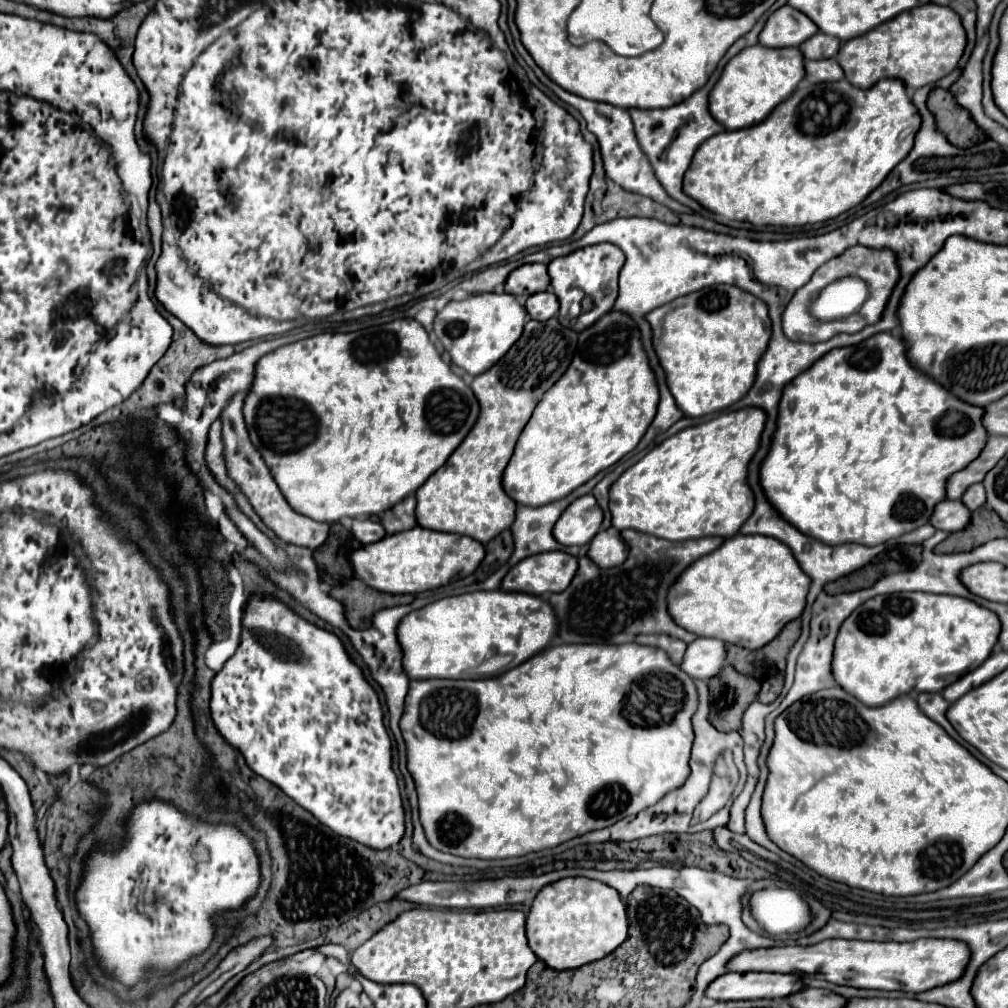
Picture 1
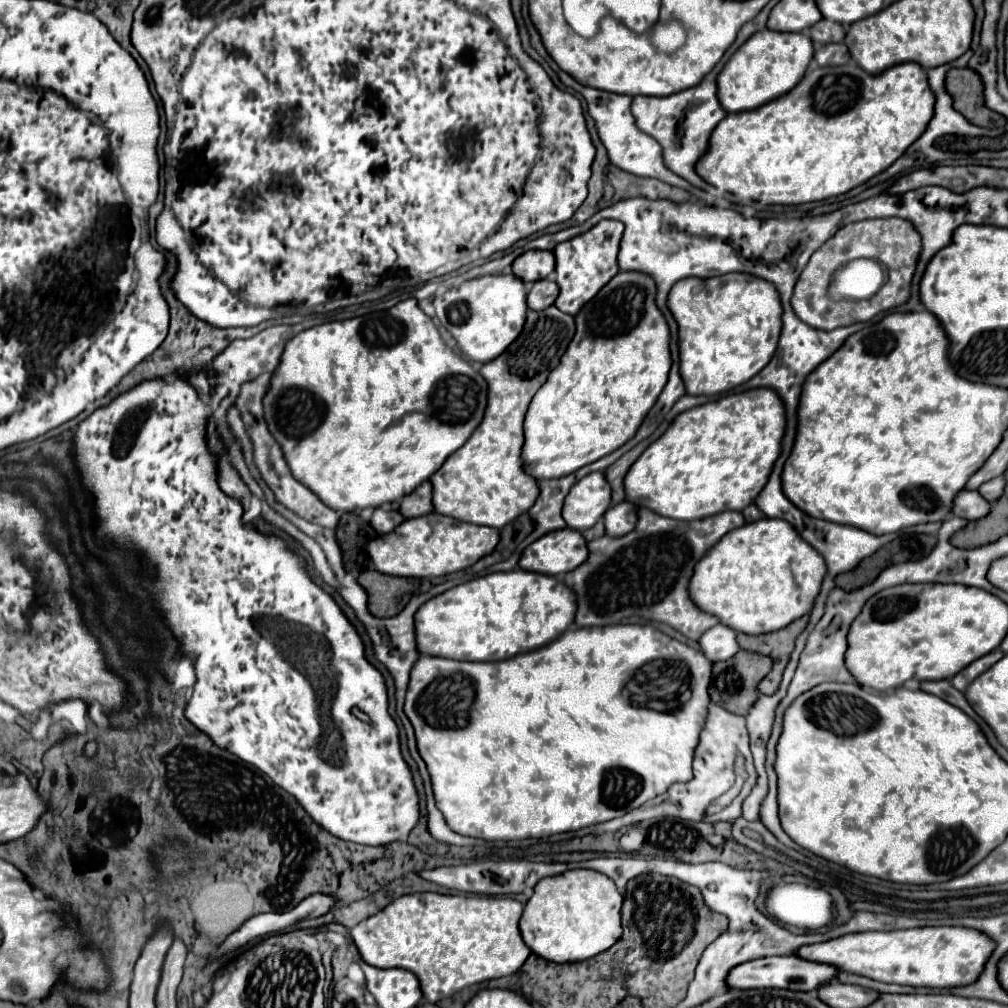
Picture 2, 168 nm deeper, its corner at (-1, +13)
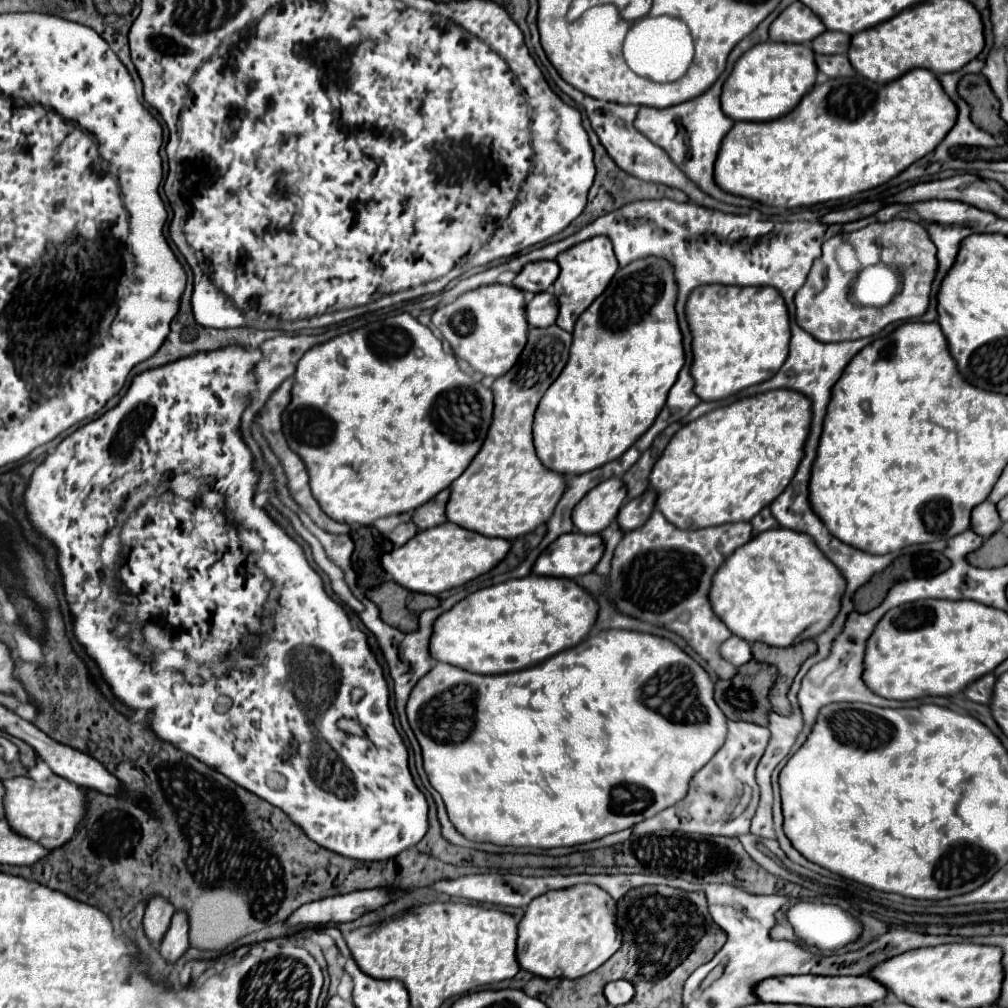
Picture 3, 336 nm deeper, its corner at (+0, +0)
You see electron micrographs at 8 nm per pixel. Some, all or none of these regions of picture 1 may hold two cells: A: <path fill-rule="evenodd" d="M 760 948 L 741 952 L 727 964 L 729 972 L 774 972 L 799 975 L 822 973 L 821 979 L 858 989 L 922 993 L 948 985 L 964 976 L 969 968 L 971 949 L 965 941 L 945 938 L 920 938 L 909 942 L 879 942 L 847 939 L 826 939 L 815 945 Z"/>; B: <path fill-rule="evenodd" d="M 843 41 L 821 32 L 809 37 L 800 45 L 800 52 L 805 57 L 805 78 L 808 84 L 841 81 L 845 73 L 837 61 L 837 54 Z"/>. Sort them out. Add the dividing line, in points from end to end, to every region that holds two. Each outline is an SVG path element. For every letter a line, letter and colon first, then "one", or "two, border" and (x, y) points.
A: one
B: two, border (836, 56), (820, 58), (805, 60)

